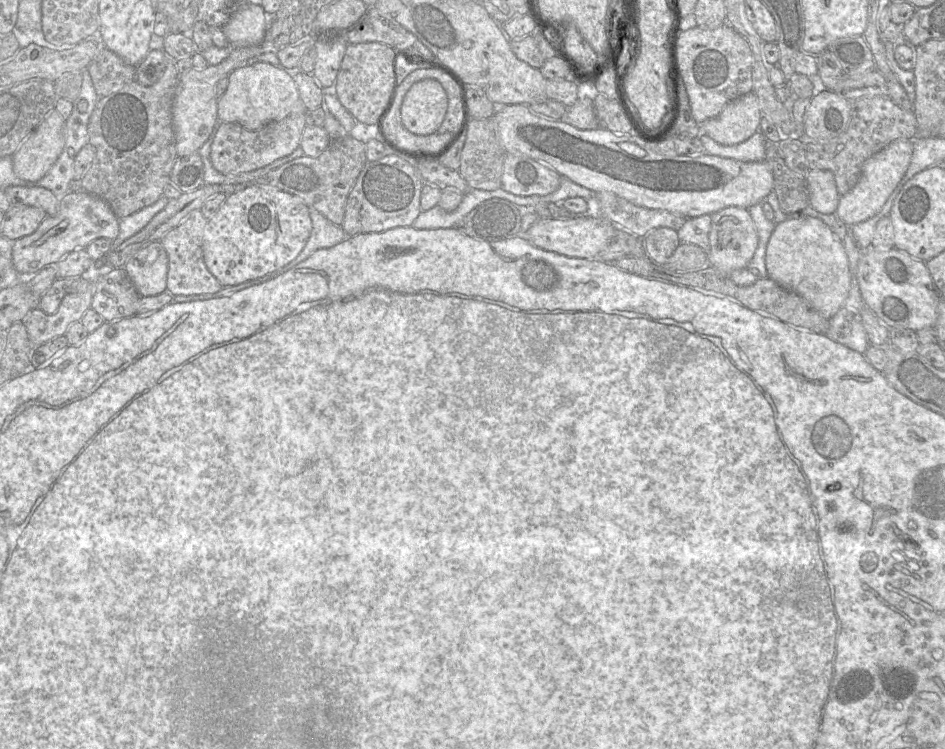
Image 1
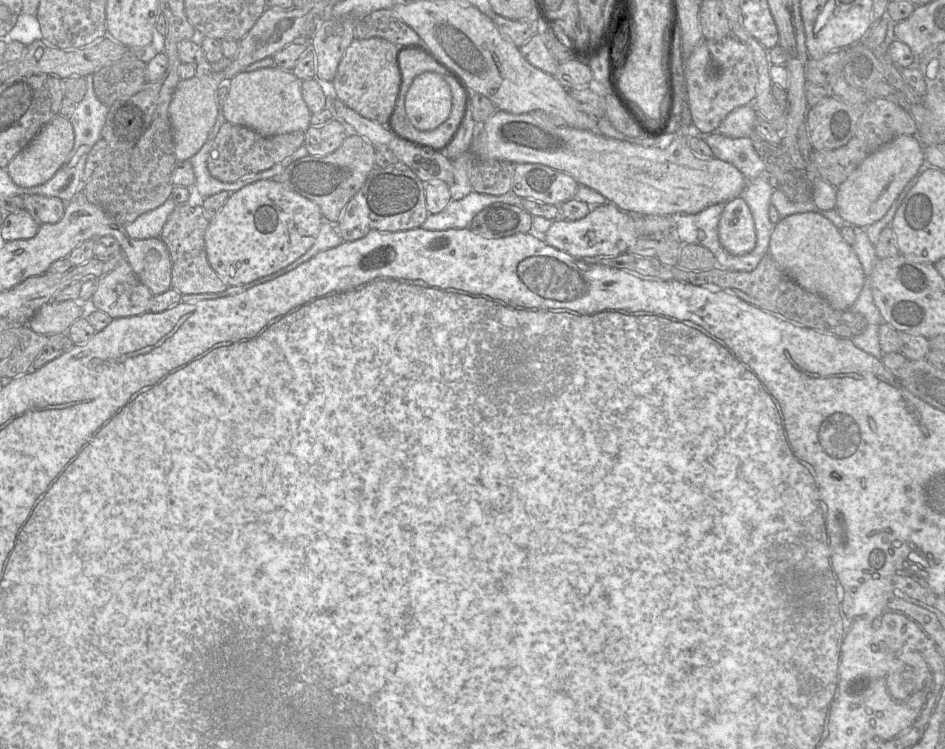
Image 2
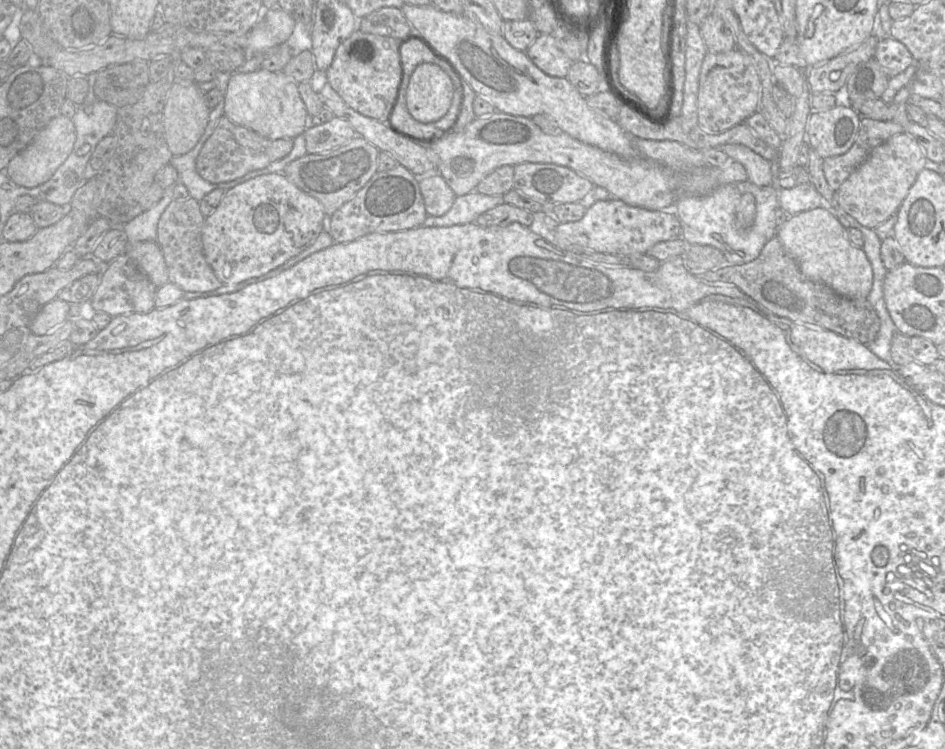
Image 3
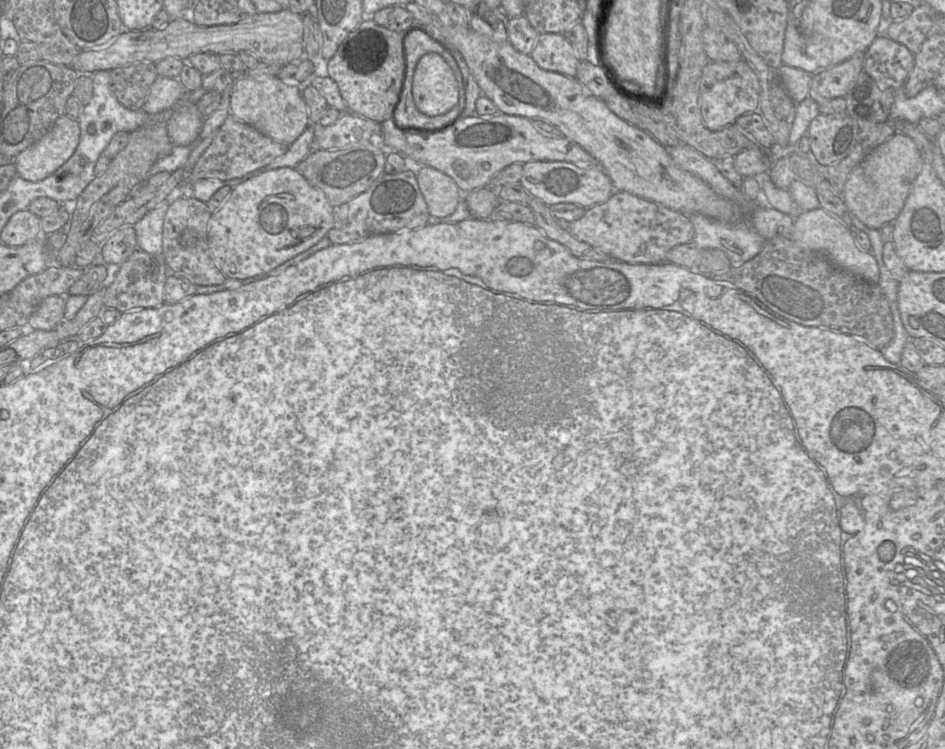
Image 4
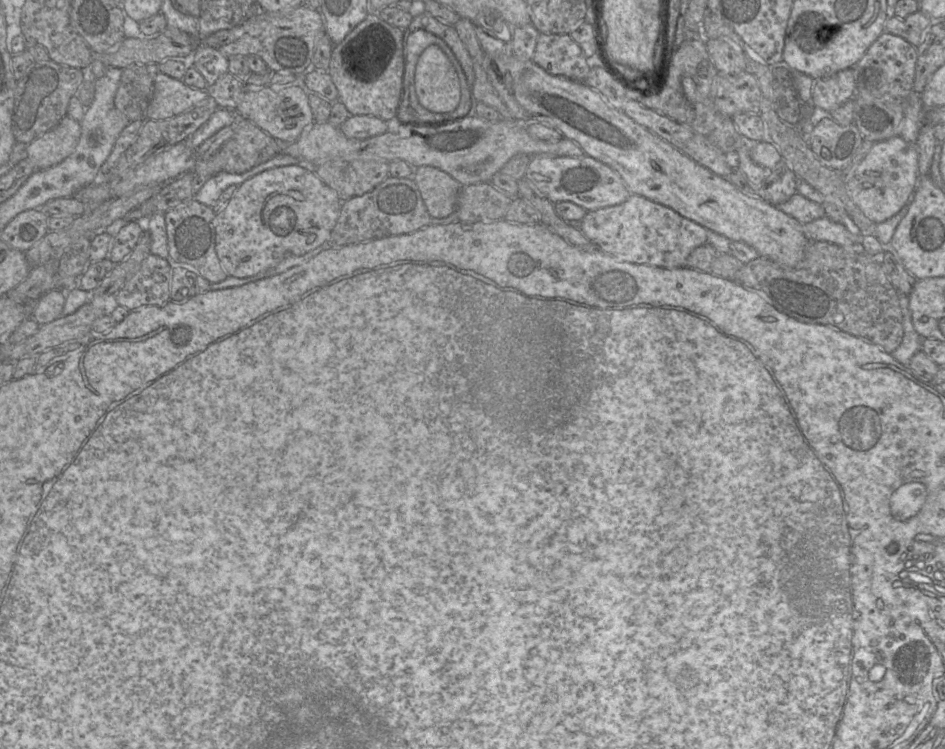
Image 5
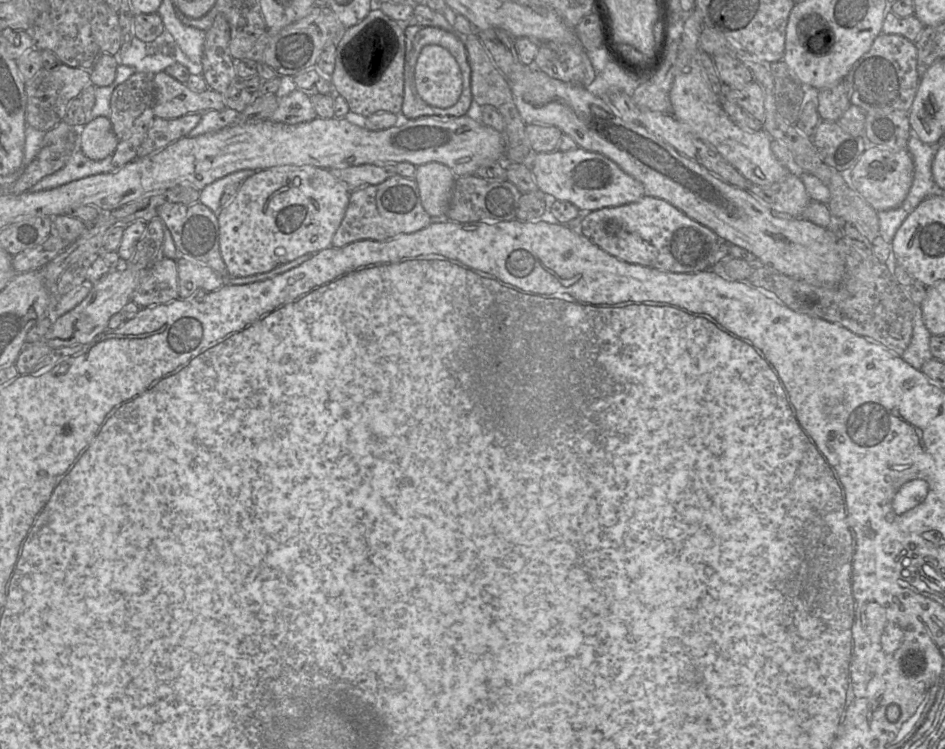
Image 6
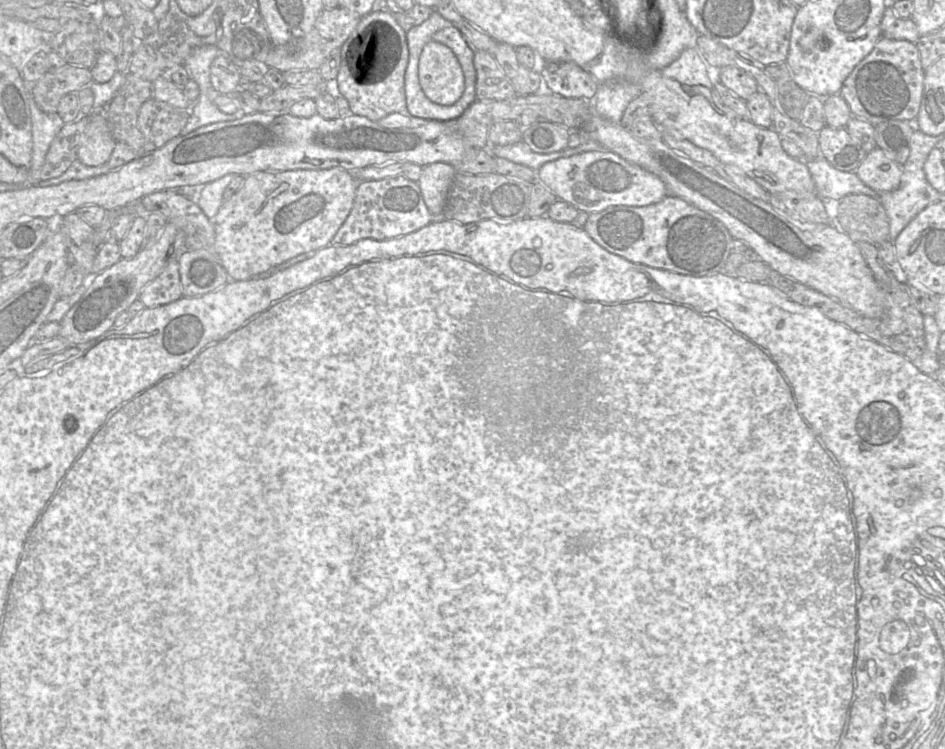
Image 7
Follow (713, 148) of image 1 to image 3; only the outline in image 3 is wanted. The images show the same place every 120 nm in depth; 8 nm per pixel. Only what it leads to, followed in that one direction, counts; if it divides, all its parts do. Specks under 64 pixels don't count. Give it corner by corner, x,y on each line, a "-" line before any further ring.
725,144
719,147
730,159
740,162
753,184
763,187
773,183
771,161
768,161
742,144

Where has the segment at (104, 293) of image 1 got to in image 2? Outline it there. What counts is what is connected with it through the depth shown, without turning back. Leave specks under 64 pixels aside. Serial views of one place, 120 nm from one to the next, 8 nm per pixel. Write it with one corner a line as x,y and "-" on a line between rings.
125,258
114,270
98,279
88,304
91,310
102,311
112,319
150,312
153,294
138,279

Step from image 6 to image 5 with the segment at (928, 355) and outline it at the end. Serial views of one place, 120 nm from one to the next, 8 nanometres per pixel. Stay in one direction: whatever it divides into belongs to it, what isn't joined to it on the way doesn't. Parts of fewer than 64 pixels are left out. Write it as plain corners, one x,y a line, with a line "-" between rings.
899,293
900,307
903,317
904,336
899,347
890,355
899,363
909,368
910,360
918,351
922,351
921,337
912,323
912,314
909,306
909,296

